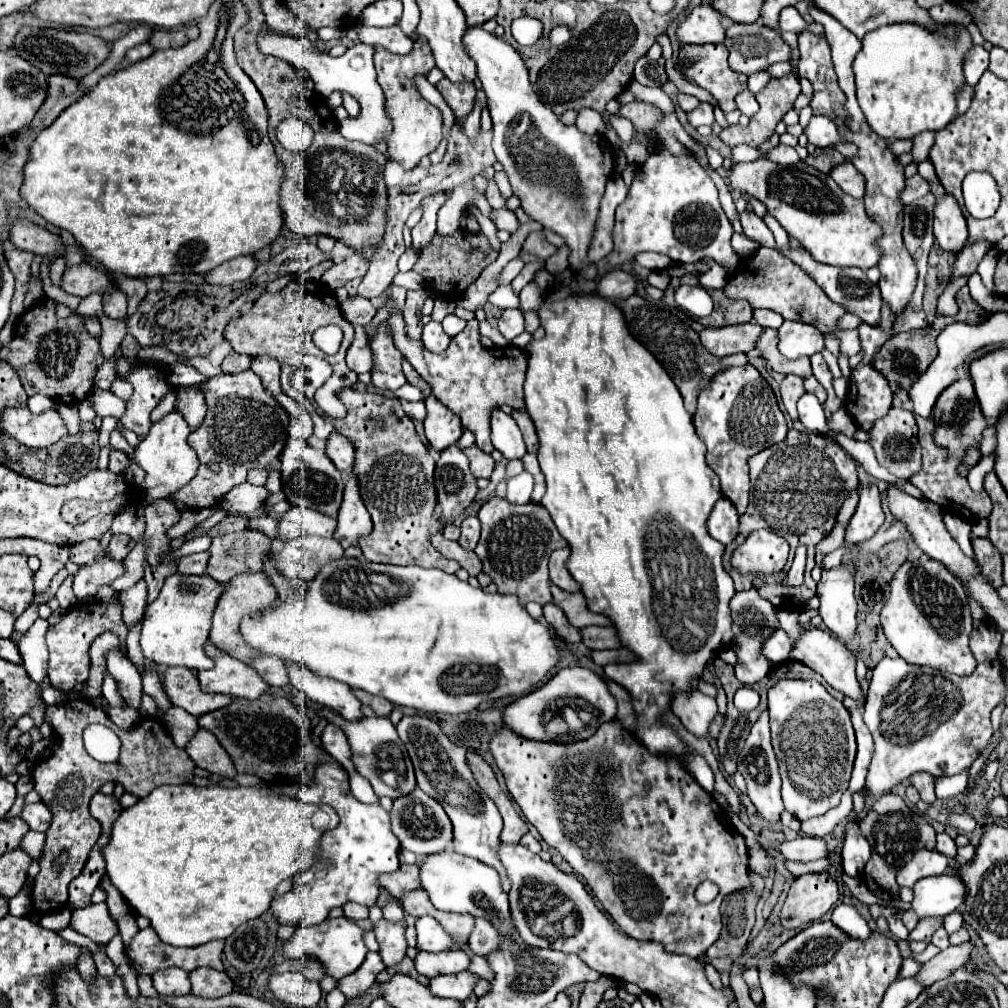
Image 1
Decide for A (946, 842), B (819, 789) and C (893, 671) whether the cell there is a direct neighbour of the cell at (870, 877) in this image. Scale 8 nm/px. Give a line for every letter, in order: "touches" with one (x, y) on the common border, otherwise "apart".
A: touches (936, 839)
B: apart
C: touches (880, 796)

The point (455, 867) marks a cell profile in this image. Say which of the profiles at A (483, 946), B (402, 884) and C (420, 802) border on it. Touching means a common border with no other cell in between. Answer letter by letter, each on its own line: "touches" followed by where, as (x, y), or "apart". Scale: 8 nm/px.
A: touches (487, 920)
B: touches (418, 875)
C: touches (435, 852)

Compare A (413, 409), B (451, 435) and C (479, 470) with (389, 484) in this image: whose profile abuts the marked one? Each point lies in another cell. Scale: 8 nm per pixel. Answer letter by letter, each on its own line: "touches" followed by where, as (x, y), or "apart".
A: touches (403, 408)
B: touches (431, 450)
C: apart

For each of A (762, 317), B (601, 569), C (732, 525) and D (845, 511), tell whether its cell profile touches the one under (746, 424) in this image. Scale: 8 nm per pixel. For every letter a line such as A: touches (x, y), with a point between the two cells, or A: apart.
A: apart
B: touches (705, 457)
C: touches (732, 504)
D: apart

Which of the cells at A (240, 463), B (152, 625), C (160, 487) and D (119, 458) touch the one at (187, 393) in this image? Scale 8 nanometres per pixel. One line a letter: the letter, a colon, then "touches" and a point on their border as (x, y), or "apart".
A: touches (206, 409)
B: apart
C: touches (184, 417)
D: apart

